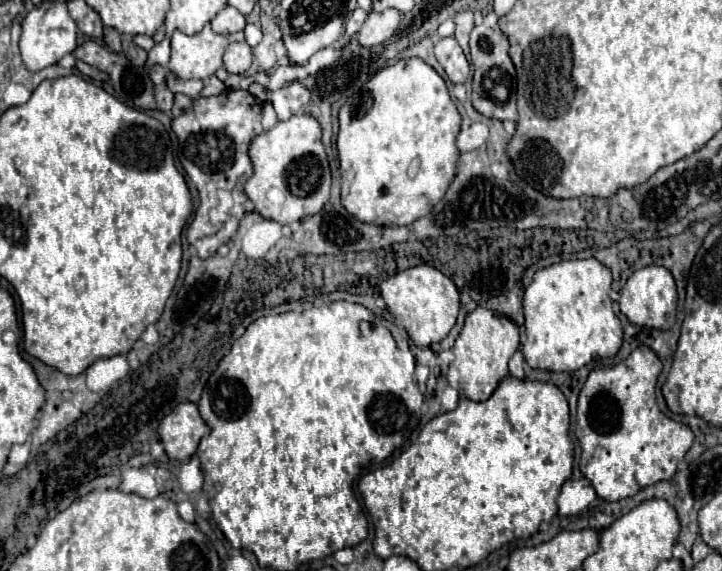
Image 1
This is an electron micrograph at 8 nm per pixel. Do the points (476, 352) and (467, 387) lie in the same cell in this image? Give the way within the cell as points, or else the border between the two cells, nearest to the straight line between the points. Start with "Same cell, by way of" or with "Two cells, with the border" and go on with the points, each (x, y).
Same cell, by way of (476, 373)

